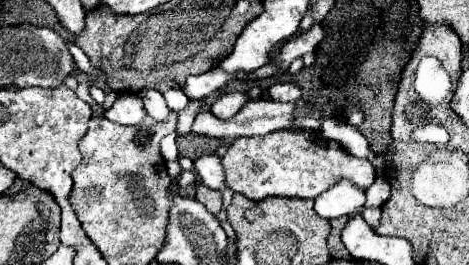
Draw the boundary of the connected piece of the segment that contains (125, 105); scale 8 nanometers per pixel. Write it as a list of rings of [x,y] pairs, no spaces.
[[[119,95],[117,101],[109,111],[105,111],[105,117],[115,123],[125,125],[141,125],[147,117],[147,111],[143,107],[143,99],[139,95]]]

